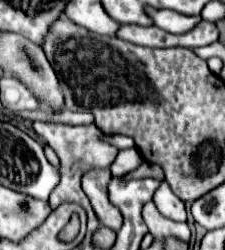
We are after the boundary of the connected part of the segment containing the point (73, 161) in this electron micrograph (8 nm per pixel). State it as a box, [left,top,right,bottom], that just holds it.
[33,122,117,234]

